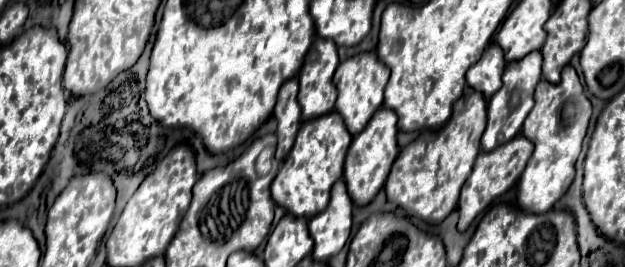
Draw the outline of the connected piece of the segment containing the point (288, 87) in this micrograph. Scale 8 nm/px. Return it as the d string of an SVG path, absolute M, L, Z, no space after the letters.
M290 78L282 84L278 102L274 108L274 118L278 120L278 130L276 130L276 136L278 136L276 160L278 162L282 162L286 154L290 152L302 122L302 112L300 112L300 104L296 96L298 96L298 78Z

